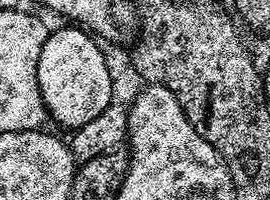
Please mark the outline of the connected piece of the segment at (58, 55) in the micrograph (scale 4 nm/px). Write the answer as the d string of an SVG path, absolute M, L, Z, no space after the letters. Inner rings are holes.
M75 24L48 33L37 60L37 84L52 123L68 126L68 131L74 132L113 105L111 66L102 48L88 31Z

